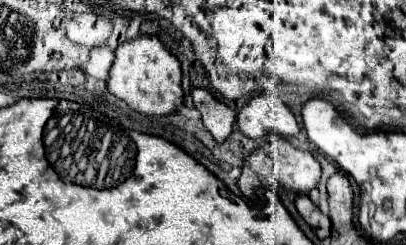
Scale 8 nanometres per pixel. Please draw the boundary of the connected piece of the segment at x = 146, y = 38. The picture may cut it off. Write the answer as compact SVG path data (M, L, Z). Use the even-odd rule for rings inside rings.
M138 34L136 38L126 40L116 48L116 58L108 78L108 90L140 114L166 116L176 112L176 108L182 104L180 78L180 62L164 46L164 42L150 34Z

